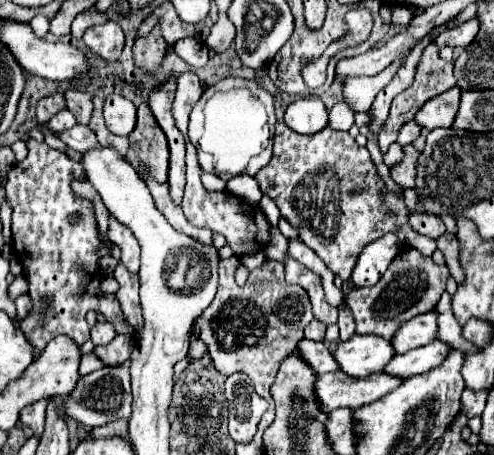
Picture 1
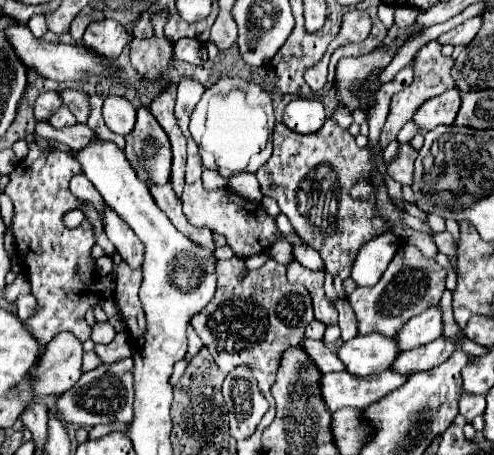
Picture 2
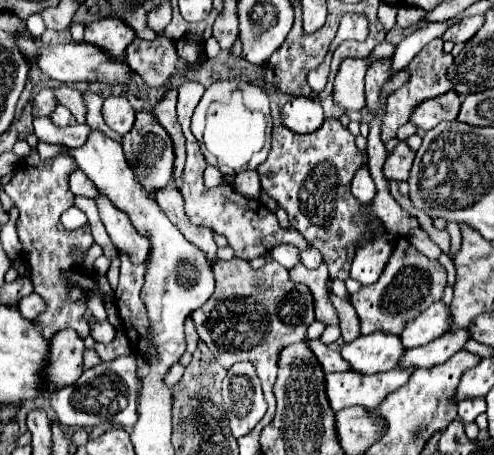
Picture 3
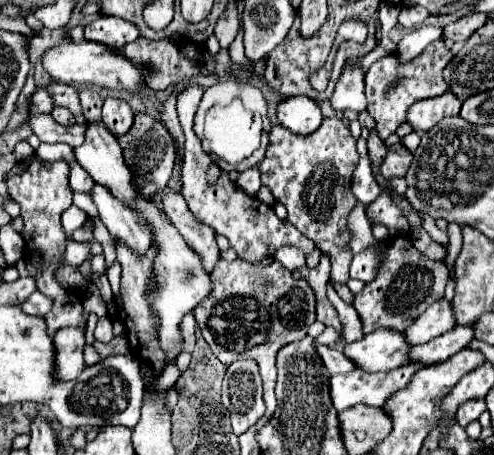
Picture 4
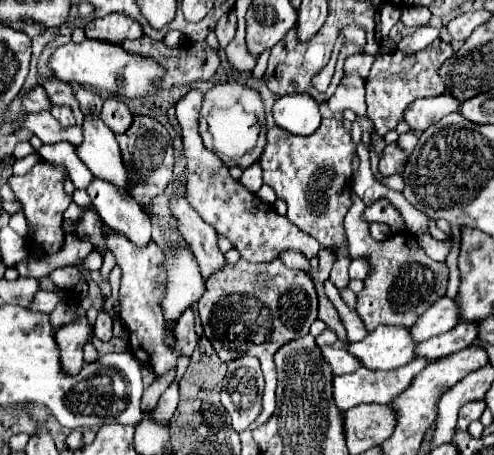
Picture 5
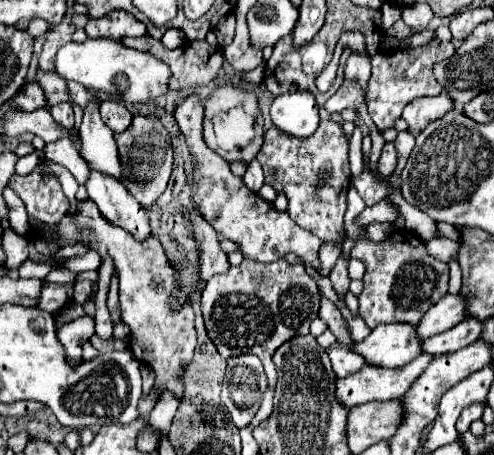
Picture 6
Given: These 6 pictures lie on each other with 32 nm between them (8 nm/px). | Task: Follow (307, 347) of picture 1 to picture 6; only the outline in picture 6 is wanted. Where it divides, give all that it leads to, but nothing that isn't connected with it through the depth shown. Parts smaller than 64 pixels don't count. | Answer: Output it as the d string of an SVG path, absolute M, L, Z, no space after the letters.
M326 348L326 354L332 362L336 376L348 376L352 372L358 372L360 366L364 366L364 360L360 360L360 356L348 352L346 348Z

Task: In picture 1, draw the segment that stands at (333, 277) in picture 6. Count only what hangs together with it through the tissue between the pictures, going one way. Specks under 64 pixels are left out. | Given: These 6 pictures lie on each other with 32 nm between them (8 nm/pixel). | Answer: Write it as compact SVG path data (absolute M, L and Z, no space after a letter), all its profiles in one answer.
M276 122L276 136L274 136L274 156L266 168L262 168L256 176L256 182L264 196L270 196L276 206L280 208L282 216L300 232L300 240L312 248L326 266L338 274L342 280L348 280L360 252L370 242L382 238L388 232L398 236L406 236L404 240L410 242L412 226L408 224L408 208L404 204L402 192L390 192L382 178L372 164L370 152L360 148L348 132L334 132L332 128L324 128L324 132L302 136L292 132L284 122Z

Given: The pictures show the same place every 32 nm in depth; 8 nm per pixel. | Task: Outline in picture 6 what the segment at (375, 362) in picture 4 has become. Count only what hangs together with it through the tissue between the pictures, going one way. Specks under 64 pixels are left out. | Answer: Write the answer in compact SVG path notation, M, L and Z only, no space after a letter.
M380 324L368 338L356 342L352 352L360 354L368 366L400 368L420 356L420 340L410 324Z

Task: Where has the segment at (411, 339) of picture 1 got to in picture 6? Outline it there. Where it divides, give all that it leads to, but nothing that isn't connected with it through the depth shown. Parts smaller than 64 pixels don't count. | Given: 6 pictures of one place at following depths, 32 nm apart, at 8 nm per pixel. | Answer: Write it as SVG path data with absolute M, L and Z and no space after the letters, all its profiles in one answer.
M446 294L440 302L436 302L428 312L420 318L416 326L418 340L426 340L434 334L442 334L464 320L464 298L460 294Z

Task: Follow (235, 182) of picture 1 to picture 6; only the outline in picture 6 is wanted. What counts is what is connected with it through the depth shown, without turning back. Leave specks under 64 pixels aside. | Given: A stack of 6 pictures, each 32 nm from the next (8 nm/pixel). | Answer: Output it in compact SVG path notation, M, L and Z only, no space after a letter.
M256 160L250 162L250 166L246 168L246 174L242 176L242 180L244 180L244 184L246 184L252 192L258 192L265 184L263 169L260 168L260 164L258 164Z

